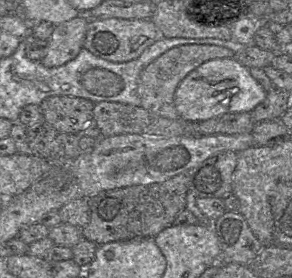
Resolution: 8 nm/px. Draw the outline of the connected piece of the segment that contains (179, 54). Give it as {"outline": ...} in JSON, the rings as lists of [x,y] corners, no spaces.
{"outline":[[[189,44],[174,47],[141,72],[138,84],[138,95],[141,107],[163,118],[176,120],[179,113],[175,107],[175,92],[186,76],[206,61],[216,58],[234,57],[234,52],[226,47],[207,44]]]}

